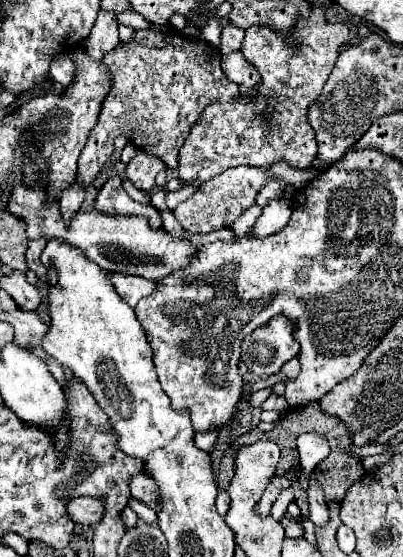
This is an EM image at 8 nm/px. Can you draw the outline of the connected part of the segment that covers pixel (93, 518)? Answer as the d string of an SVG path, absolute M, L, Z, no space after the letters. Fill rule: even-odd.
M76 497L68 503L68 515L74 523L96 525L104 517L104 501L96 497Z

